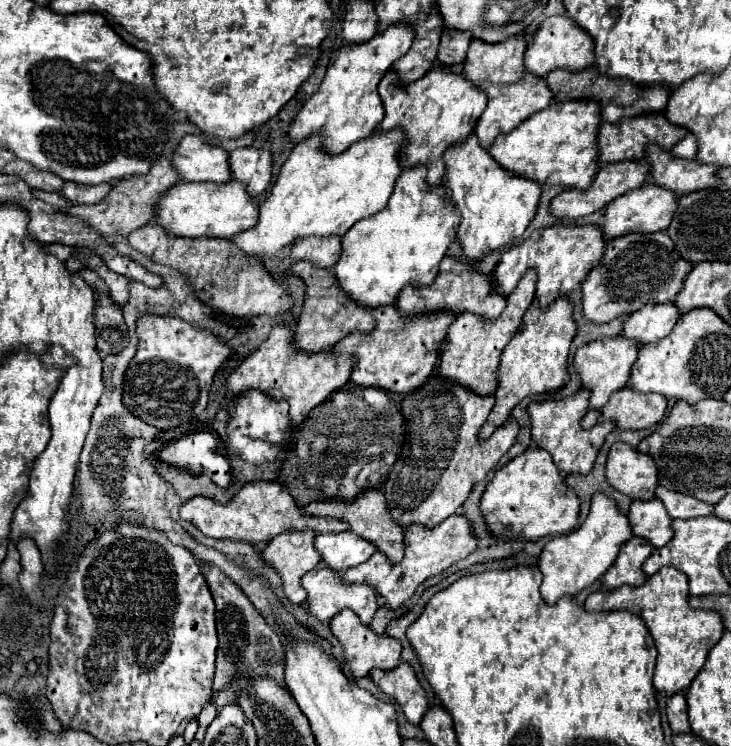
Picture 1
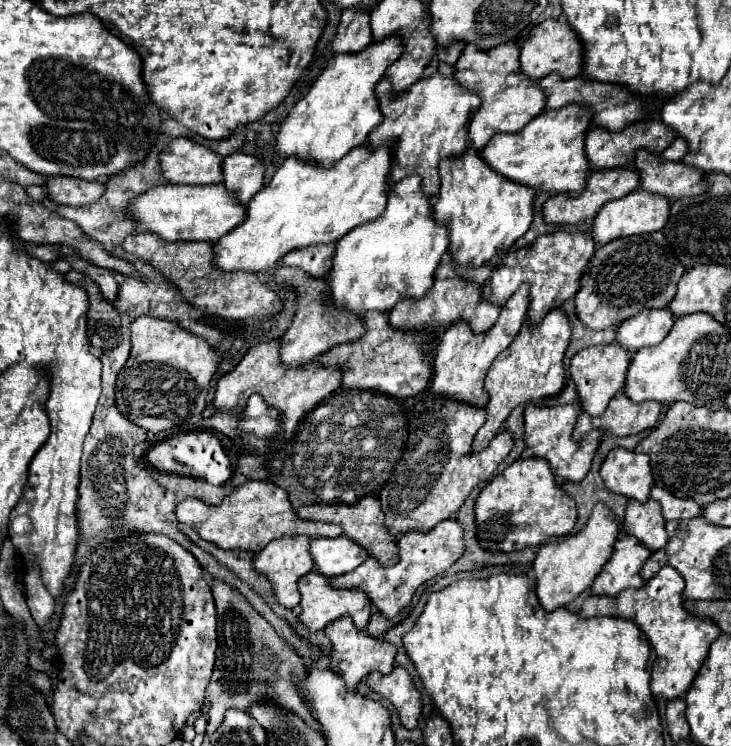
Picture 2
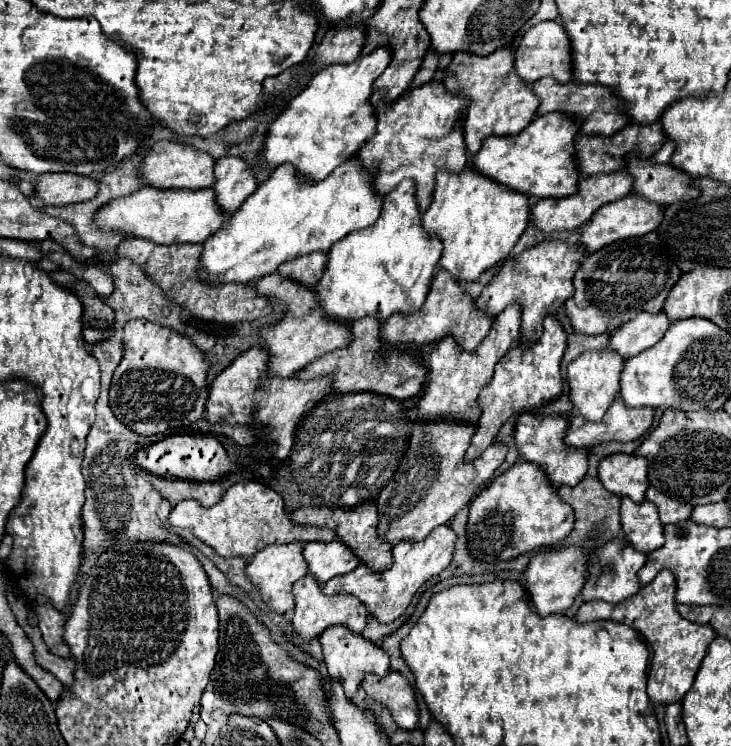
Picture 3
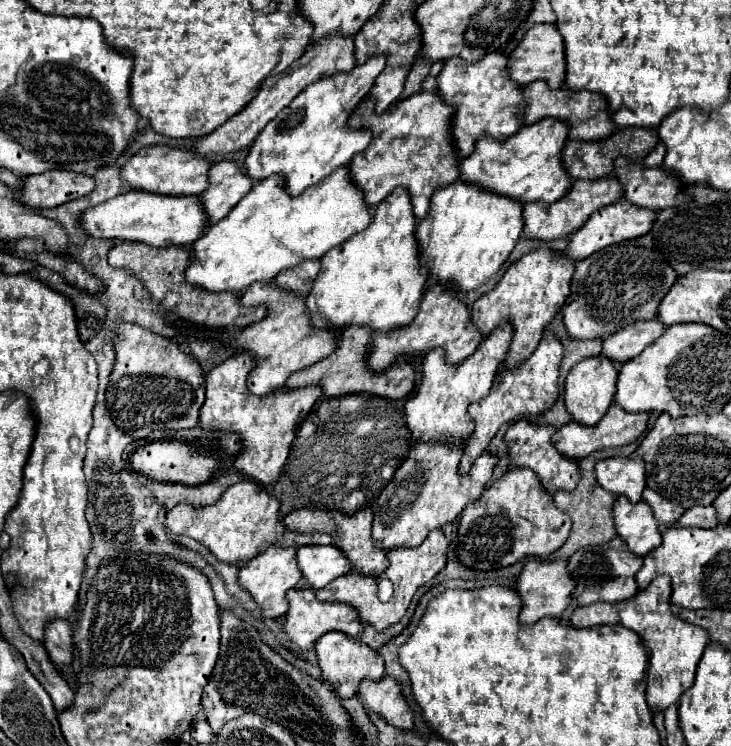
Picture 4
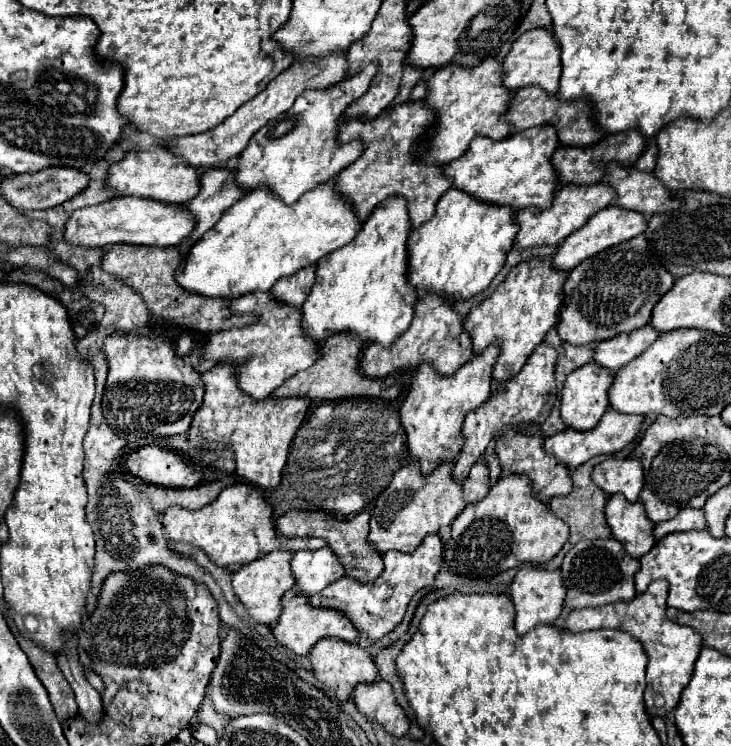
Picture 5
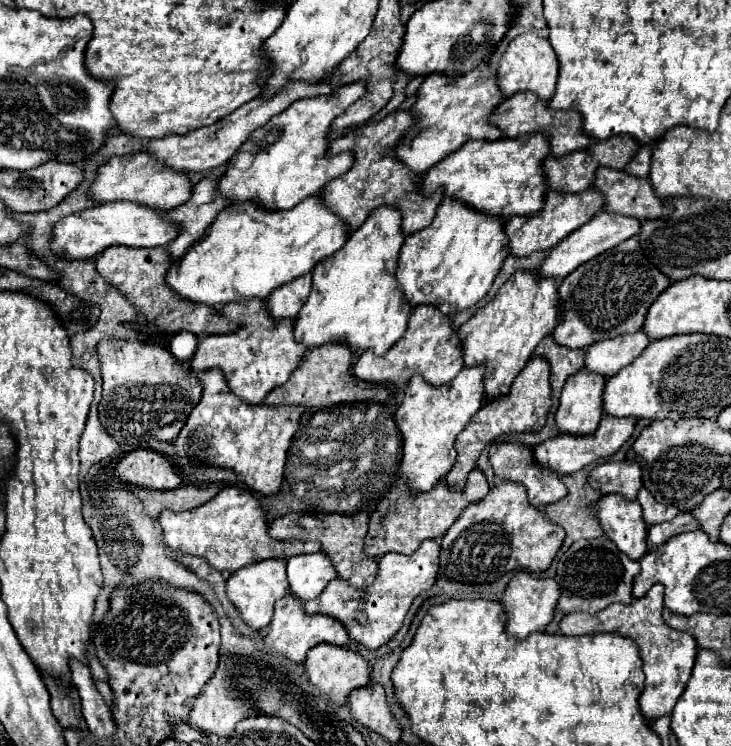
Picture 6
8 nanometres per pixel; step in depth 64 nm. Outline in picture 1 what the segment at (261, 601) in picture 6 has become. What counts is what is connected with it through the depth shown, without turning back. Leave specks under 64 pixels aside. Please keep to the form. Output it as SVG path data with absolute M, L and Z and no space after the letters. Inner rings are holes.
M312 530L286 532L276 536L262 550L262 560L278 572L282 578L284 594L292 604L302 604L306 600L300 578L320 562L320 554L312 544L314 536L316 534Z

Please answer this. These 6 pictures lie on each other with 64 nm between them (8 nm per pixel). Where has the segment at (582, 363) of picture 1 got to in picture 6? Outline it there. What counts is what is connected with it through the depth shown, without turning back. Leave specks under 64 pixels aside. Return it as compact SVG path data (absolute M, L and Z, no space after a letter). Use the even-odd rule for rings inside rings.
M576 372L570 376L564 384L560 406L554 414L556 428L560 434L572 434L572 436L588 436L598 428L598 422L602 418L602 390L604 390L604 378L592 376L592 372Z

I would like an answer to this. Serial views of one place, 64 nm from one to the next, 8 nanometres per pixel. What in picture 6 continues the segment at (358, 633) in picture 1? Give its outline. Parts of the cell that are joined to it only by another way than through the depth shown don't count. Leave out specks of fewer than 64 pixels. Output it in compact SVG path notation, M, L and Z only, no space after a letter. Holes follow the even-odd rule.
M318 644L316 648L312 648L308 652L304 668L306 668L308 682L338 706L346 704L346 698L352 690L366 686L370 682L370 664L358 652L348 648L336 648L334 644Z

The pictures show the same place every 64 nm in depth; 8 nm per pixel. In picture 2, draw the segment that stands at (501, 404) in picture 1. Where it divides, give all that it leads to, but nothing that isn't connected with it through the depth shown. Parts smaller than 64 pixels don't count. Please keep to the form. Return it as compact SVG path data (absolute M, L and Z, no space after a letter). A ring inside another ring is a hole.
M560 308L548 312L548 316L542 320L540 328L526 328L522 326L516 340L498 356L498 360L492 364L486 376L486 392L488 392L488 404L486 404L486 422L478 430L472 442L472 452L484 450L484 446L490 444L490 440L502 432L506 418L510 412L526 402L542 400L556 396L564 386L564 352L570 342L570 324Z

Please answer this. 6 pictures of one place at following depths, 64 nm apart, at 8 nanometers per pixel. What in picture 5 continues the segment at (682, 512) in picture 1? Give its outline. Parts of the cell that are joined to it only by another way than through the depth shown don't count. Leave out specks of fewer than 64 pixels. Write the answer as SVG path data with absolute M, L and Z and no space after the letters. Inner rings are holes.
M642 490L640 492L640 502L644 504L644 508L646 508L646 514L648 514L648 518L656 524L656 522L662 522L662 520L670 520L670 518L674 518L676 514L678 514L678 506L672 506L672 504L664 504L662 500L658 500L650 490Z

